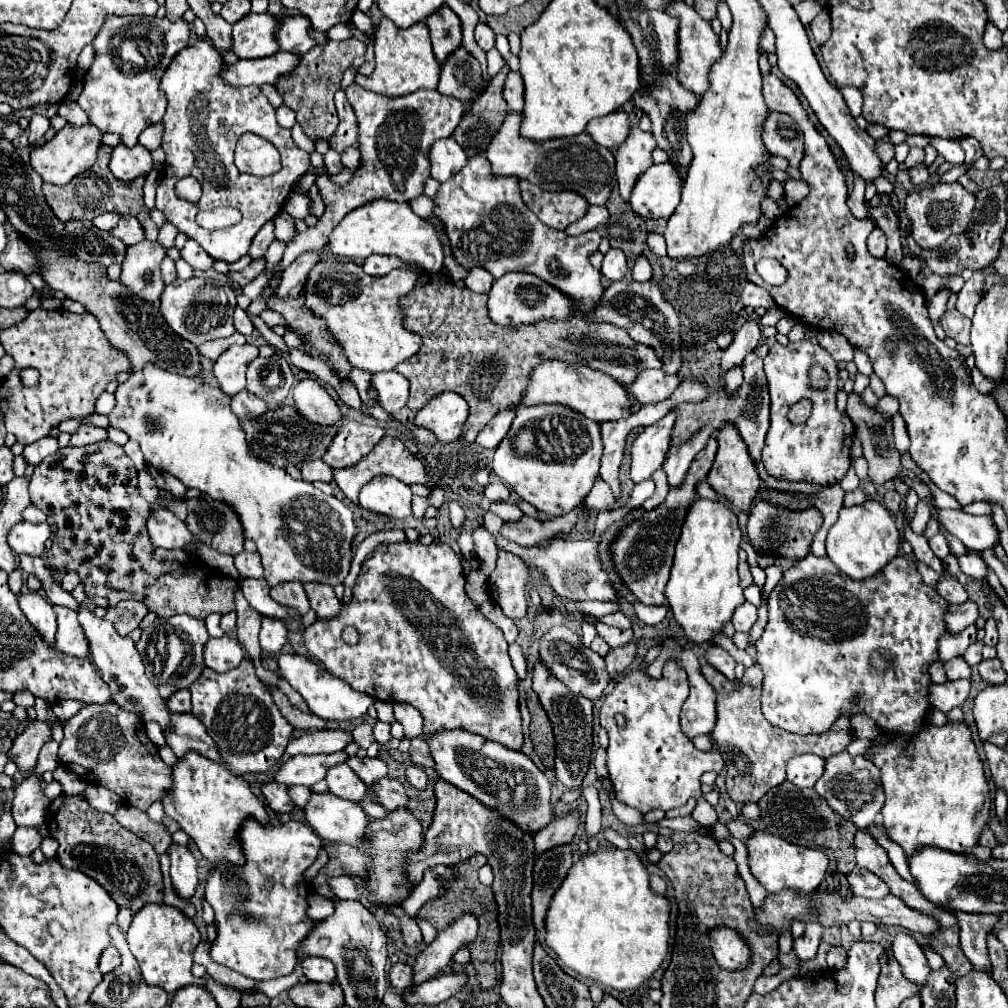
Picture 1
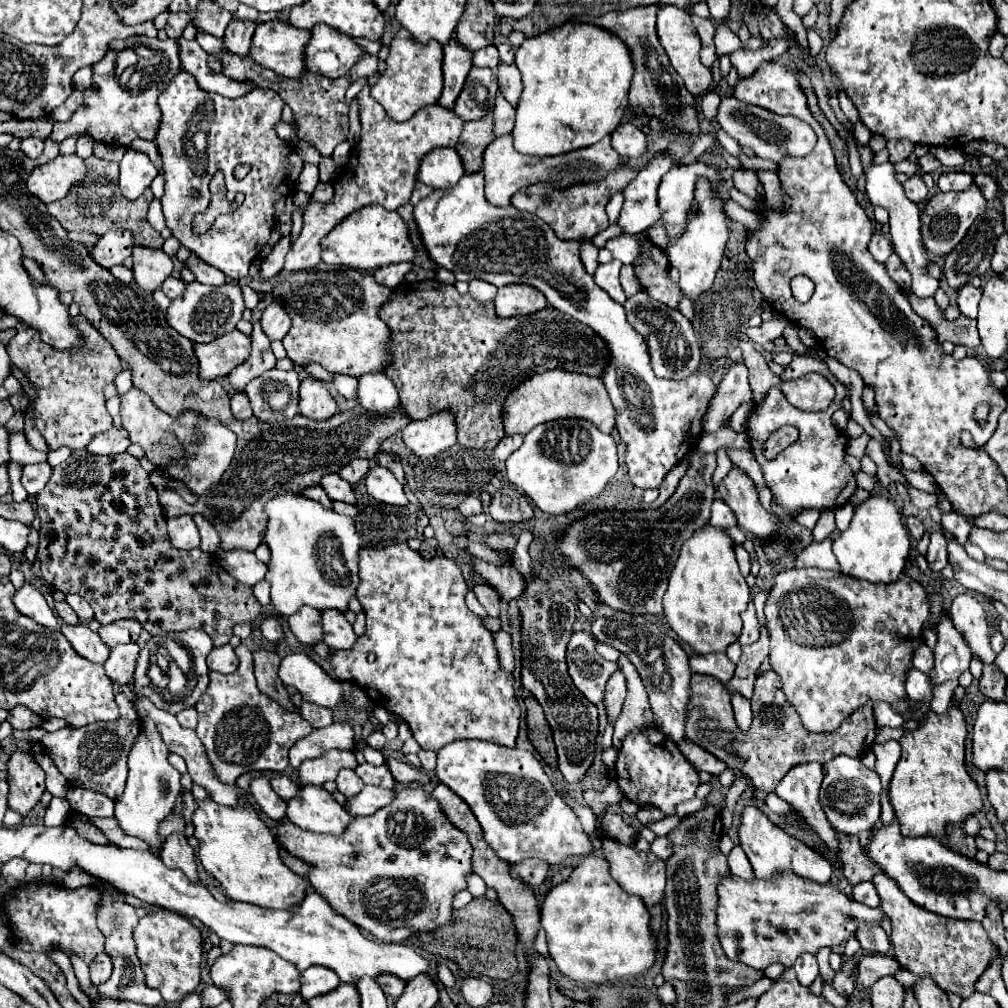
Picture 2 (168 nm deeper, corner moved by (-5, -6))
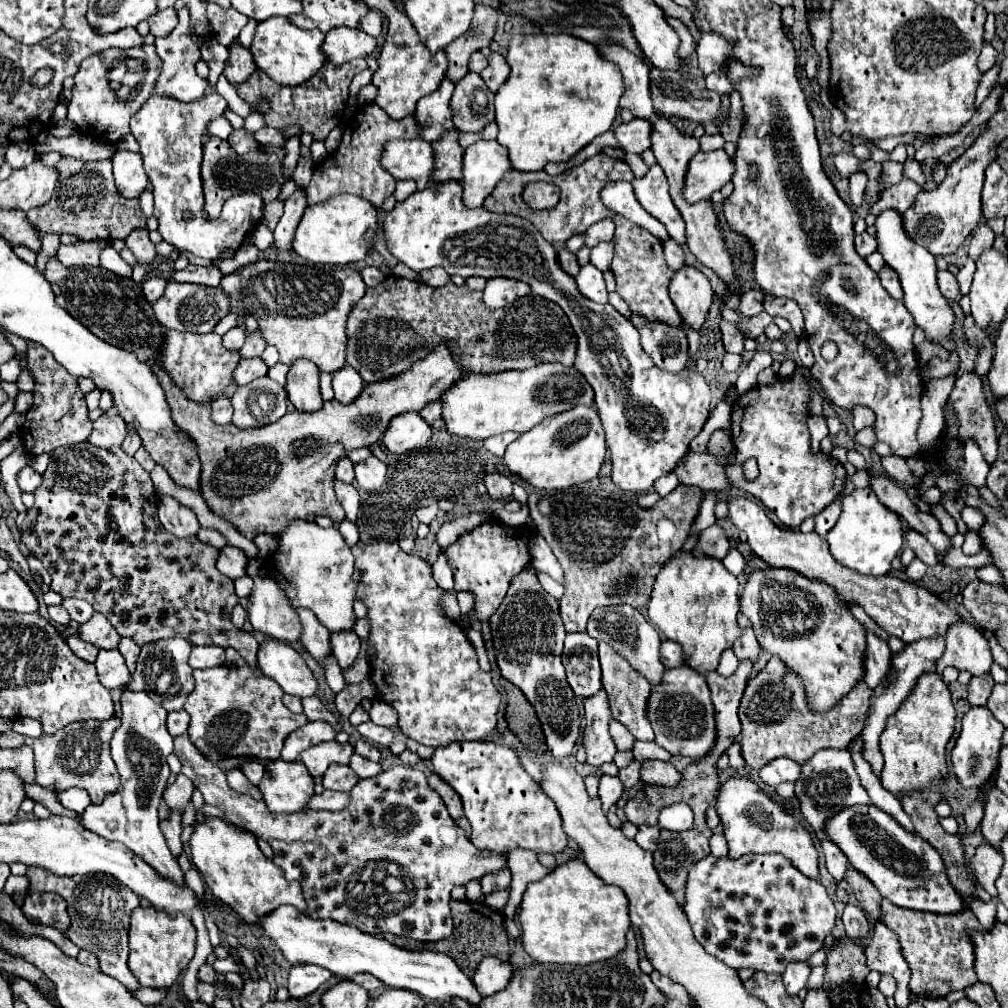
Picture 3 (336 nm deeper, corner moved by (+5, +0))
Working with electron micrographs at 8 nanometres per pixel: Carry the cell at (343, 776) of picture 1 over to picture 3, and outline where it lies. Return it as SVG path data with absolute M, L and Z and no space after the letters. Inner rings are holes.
M331 764L323 776L323 786L329 790L349 792L357 784L357 780L357 774L353 774L347 764Z

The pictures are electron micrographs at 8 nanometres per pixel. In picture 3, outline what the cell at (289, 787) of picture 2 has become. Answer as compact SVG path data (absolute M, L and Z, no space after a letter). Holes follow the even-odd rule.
M247 762L241 766L241 770L245 772L245 776L249 778L249 782L253 782L255 786L263 780L265 776L265 766L261 762Z

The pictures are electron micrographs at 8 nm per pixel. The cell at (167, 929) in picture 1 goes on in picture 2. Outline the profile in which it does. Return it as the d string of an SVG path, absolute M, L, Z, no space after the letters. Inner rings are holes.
M157 910L139 920L139 924L133 930L133 938L137 944L137 956L139 956L147 986L157 988L165 1002L181 1002L185 996L189 996L197 988L201 980L203 940L199 930L191 924L191 920L185 920L175 912Z

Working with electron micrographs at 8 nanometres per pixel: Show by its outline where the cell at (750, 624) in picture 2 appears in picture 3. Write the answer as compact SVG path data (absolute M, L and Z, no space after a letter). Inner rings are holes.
M739 614L737 622L739 622L739 628L741 628L741 636L735 640L733 650L735 650L739 660L753 660L755 662L761 648L759 648L759 642L757 642L755 634L753 634L753 628L749 626L749 618Z

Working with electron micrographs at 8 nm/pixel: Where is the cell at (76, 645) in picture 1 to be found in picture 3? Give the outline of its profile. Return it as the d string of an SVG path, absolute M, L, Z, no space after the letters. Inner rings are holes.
M71 634L71 636L67 636L65 640L67 640L69 648L71 648L81 660L85 660L85 662L95 662L95 658L97 658L97 654L99 654L99 648L97 648L97 646L81 640L77 634Z

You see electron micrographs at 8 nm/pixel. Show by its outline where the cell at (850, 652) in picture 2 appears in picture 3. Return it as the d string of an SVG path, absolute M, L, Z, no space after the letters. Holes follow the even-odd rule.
M787 568L755 570L743 588L739 604L741 612L751 620L761 648L801 678L809 710L827 712L835 708L863 680L865 628L827 582L805 578Z

